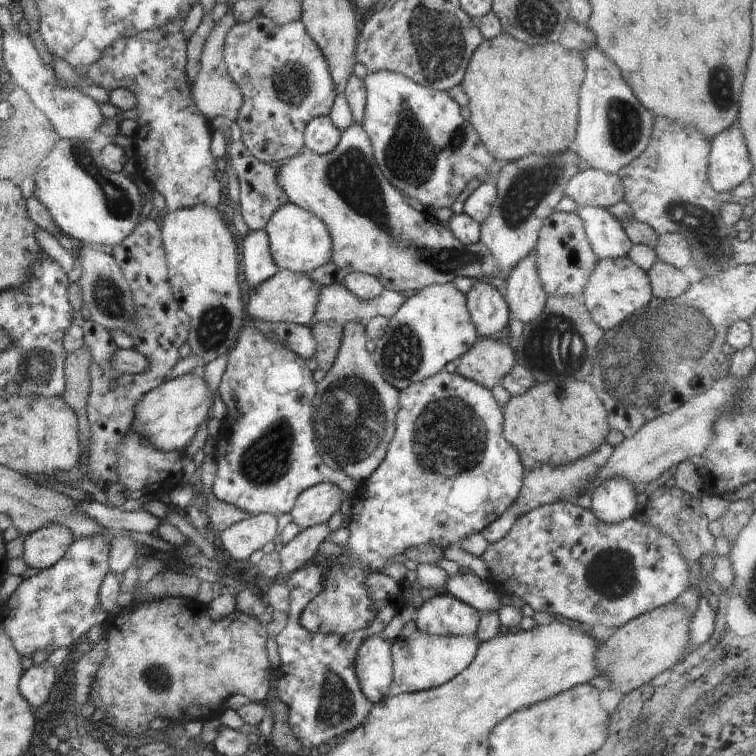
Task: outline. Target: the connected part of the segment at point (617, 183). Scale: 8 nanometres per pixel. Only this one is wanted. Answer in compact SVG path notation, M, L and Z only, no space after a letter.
M590 168L581 170L568 179L565 194L576 201L580 207L608 208L623 200L625 190L617 173Z

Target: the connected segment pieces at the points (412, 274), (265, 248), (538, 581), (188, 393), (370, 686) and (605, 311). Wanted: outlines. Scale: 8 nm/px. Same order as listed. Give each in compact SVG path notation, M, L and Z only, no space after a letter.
M353 122L343 130L336 148L328 154L321 155L308 147L304 148L279 168L277 183L290 203L313 212L326 223L333 240L331 260L346 274L366 273L375 276L385 289L397 293L452 283L458 276L478 279L499 274L499 264L486 245L480 242L465 245L453 236L447 225L444 226L428 212L418 211L408 204L405 196L382 174L372 143L360 123Z
M265 230L250 231L245 236L242 246L240 264L244 270L244 278L252 288L272 278L280 270L273 261L269 238Z
M574 500L556 501L518 517L510 531L502 539L495 543L490 543L481 557L486 562L490 572L492 572L490 581L500 590L502 595L515 594L524 600L525 604L531 606L535 612L548 612L548 614L553 616L560 614L564 618L571 618L577 622L582 622L586 626L621 627L640 615L675 601L691 585L691 574L689 573L687 562L681 555L674 539L669 537L664 531L648 523L643 523L634 516L614 524L602 522L599 518L596 518L596 515L590 509L580 507Z
M201 369L164 381L149 390L135 406L133 428L163 451L183 452L190 443L198 427L212 417L215 394L204 381Z
M382 632L371 634L358 649L355 673L364 696L371 703L377 703L388 695L393 679L391 644Z
M628 256L597 259L582 294L587 311L594 322L605 331L618 326L625 318L645 307L653 298L648 273L634 264Z

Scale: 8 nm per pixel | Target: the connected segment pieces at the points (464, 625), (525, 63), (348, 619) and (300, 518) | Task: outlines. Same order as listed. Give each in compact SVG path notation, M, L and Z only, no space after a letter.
M448 592L435 594L418 609L418 630L436 636L472 636L477 634L479 610Z
M502 33L496 38L483 39L473 52L468 63L465 75L460 86L467 94L470 109L470 122L472 128L479 134L482 144L486 150L492 154L496 161L506 162L522 158L526 154L551 155L552 153L562 153L566 149L574 146L574 136L576 134L576 124L578 124L578 96L582 81L585 77L585 66L583 55L578 51L567 51L560 43L548 43L545 45L531 45L516 40L511 34Z
M446 369L439 370L436 374L425 378L423 381L412 383L410 386L403 388L399 394L399 413L395 418L396 430L393 439L387 448L384 460L380 466L363 482L361 482L356 494L352 497L352 515L346 519L344 526L350 530L349 542L345 545L348 556L339 559L330 558L332 566L327 571L327 579L323 589L304 607L300 615L300 624L312 634L339 634L345 635L357 630L366 628L372 622L377 613L377 606L369 597L365 589L365 576L372 571L378 571L380 568L388 566L390 560L396 554L404 554L407 548L420 545L434 545L442 550L448 548L451 544L458 543L459 540L470 536L471 534L480 533L496 518L502 516L506 508L511 506L517 499L520 489L523 485L523 476L526 469L521 463L518 451L510 444L504 436L503 432L503 409L499 402L494 398L491 389L470 379L464 378L458 373L448 373Z
M320 483L303 490L289 513L300 528L307 529L327 523L332 514L340 509L343 499L344 492L339 486Z

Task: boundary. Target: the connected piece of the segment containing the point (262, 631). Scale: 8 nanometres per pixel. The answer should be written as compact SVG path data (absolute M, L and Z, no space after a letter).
M168 597L132 605L115 617L107 615L102 628L107 649L104 662L92 682L89 698L96 708L104 712L107 723L117 726L126 735L141 735L158 716L171 722L178 720L178 723L194 719L215 722L224 711L227 698L232 695L245 696L253 703L266 703L270 698L271 679L275 676L266 652L268 632L256 617L235 610L214 618L209 613L208 605L200 600Z

